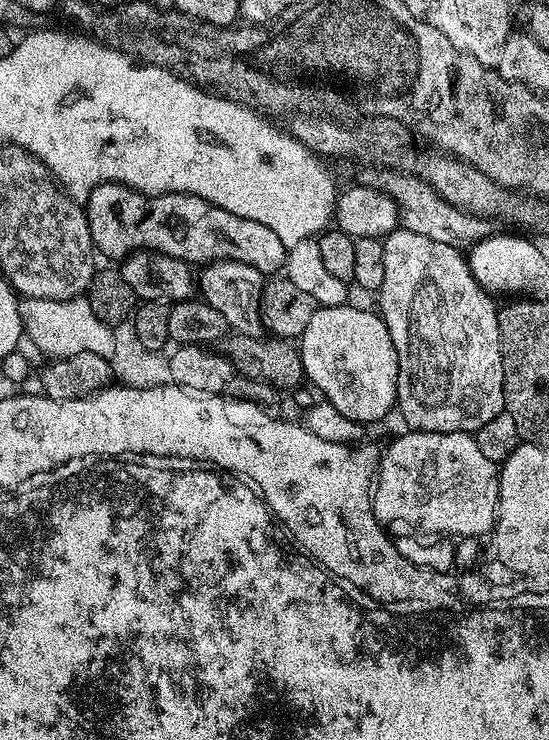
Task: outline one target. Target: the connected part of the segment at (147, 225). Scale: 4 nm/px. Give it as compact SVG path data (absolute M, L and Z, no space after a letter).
M100 184L89 194L86 211L95 251L115 262L123 261L137 250L147 250L185 260L193 266L233 260L254 266L265 274L276 274L279 268L281 271L285 267L288 258L282 238L270 226L262 226L262 222L250 218L238 218L238 214L213 208L190 194L163 192L160 196L146 196L125 184Z

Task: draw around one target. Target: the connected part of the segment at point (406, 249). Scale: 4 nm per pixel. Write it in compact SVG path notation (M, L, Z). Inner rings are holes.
M400 226L396 231L383 237L384 253L386 254L386 278L382 282L378 299L380 299L380 308L378 307L378 314L384 319L386 330L390 334L390 338L394 342L394 350L398 354L398 390L396 391L396 403L398 405L398 412L404 415L404 420L408 423L409 429L417 432L466 432L474 434L482 426L486 426L486 422L490 422L490 418L498 418L498 414L504 411L504 371L502 370L502 350L500 349L500 335L498 334L498 304L495 304L493 297L485 290L476 280L476 273L468 268L468 261L465 253L460 248L450 246L446 242L434 242L430 238L422 238L422 234L414 234L409 228Z

